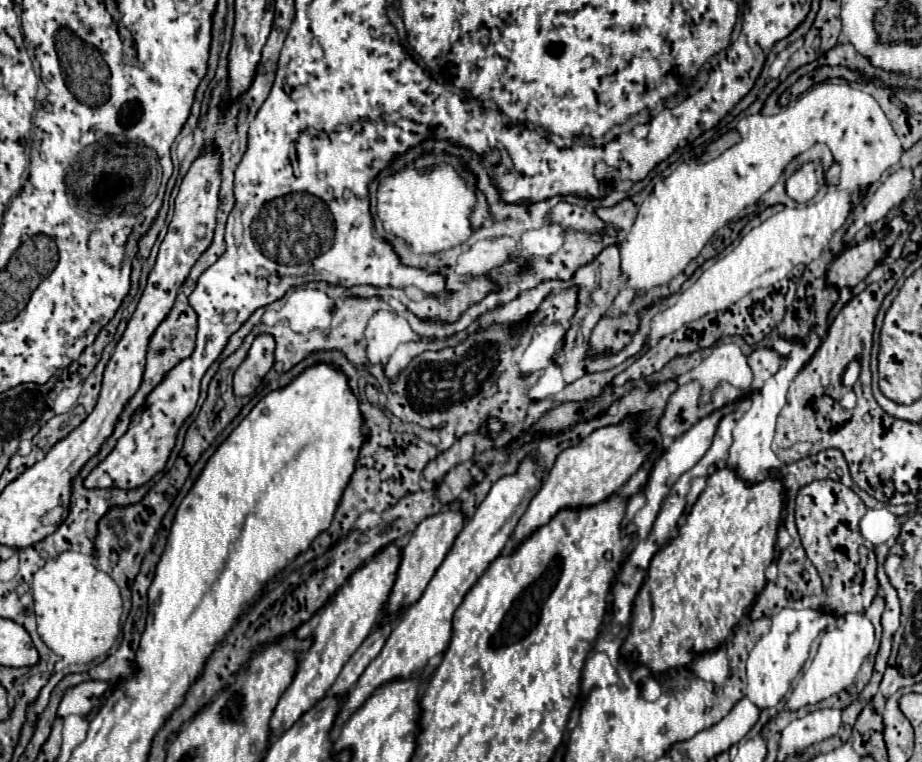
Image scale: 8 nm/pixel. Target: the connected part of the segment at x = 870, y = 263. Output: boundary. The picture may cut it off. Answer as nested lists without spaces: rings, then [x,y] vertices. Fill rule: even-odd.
[[[868,237],[862,243],[842,251],[828,271],[828,283],[836,287],[856,287],[882,261],[882,241]]]

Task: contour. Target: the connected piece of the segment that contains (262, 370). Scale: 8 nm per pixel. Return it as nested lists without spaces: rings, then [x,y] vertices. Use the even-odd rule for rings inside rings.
[[[262,333],[254,339],[246,359],[234,373],[234,393],[244,397],[250,395],[262,381],[262,377],[274,365],[274,337]]]

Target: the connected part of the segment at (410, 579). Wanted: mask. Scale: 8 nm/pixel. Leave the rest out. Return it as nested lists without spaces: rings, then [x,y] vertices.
[[[446,507],[446,511],[440,511],[432,517],[426,517],[418,529],[412,533],[408,545],[402,549],[402,561],[400,561],[400,569],[398,569],[398,577],[396,577],[396,583],[394,583],[394,589],[390,593],[390,599],[388,599],[388,607],[386,607],[386,613],[394,613],[398,611],[402,605],[412,605],[420,595],[422,591],[426,589],[428,581],[432,579],[432,575],[436,573],[436,569],[440,567],[440,563],[444,561],[446,553],[450,551],[456,535],[460,533],[460,529],[466,525],[466,517],[462,511],[452,511]]]

